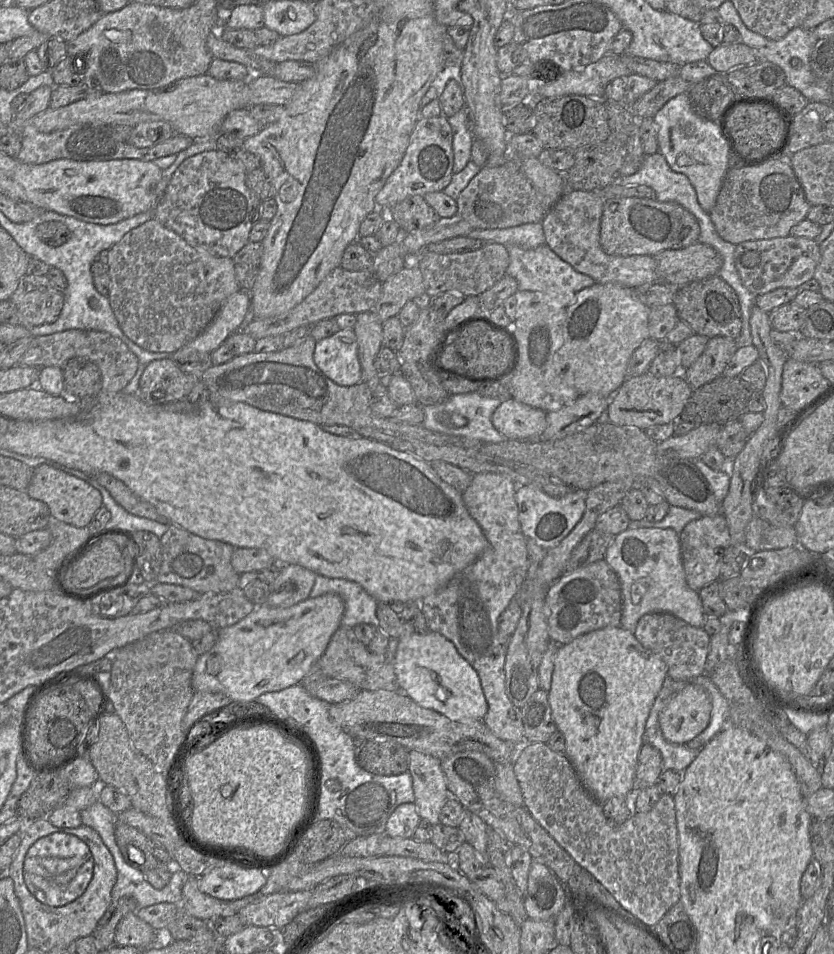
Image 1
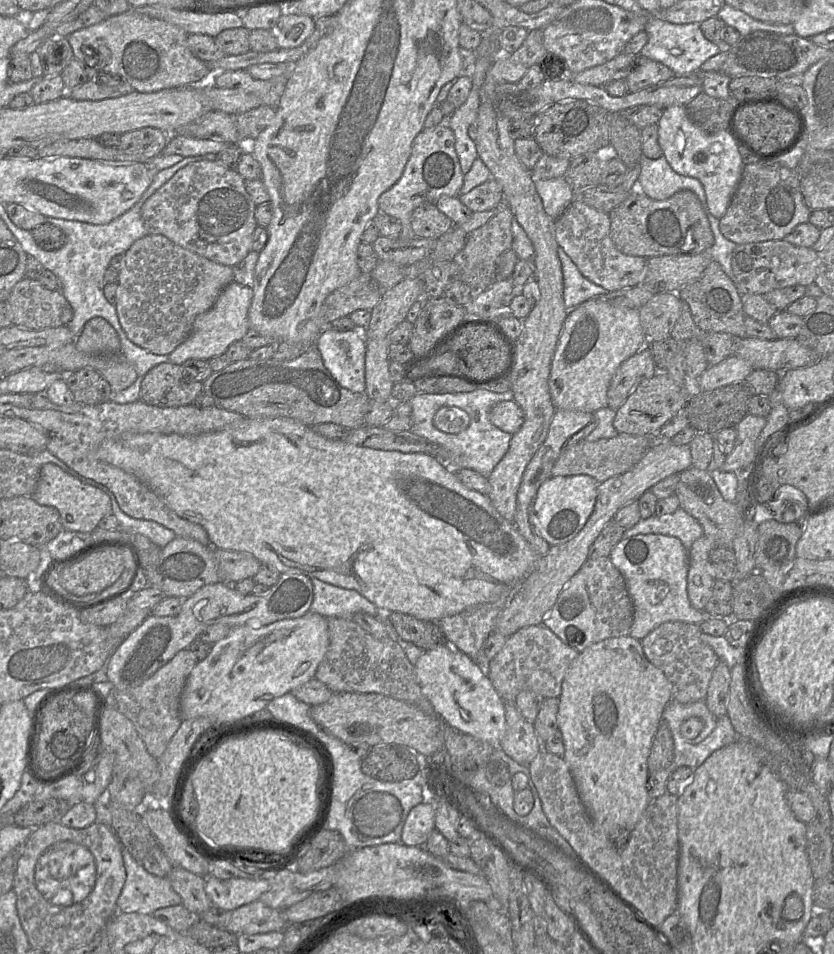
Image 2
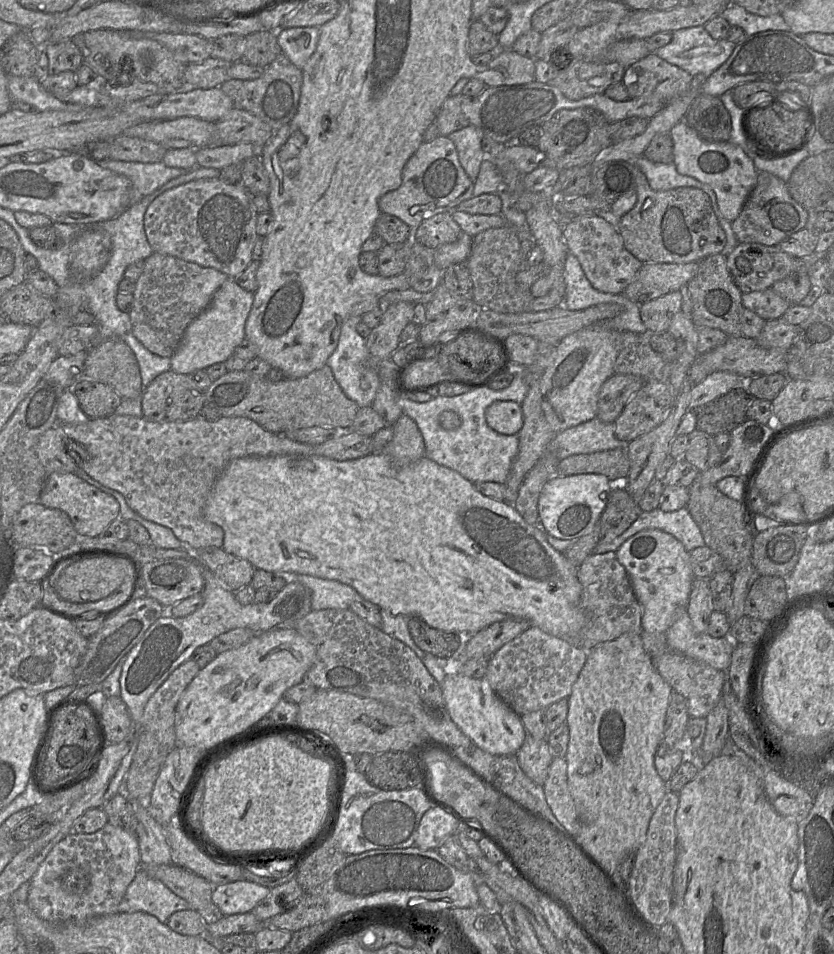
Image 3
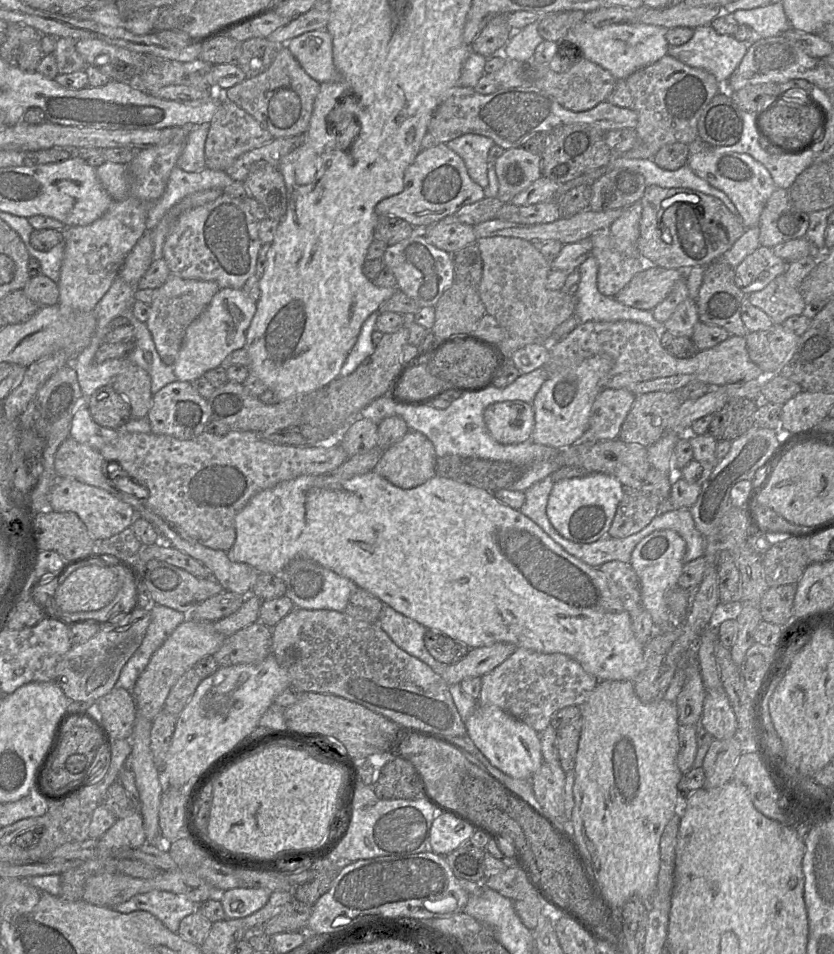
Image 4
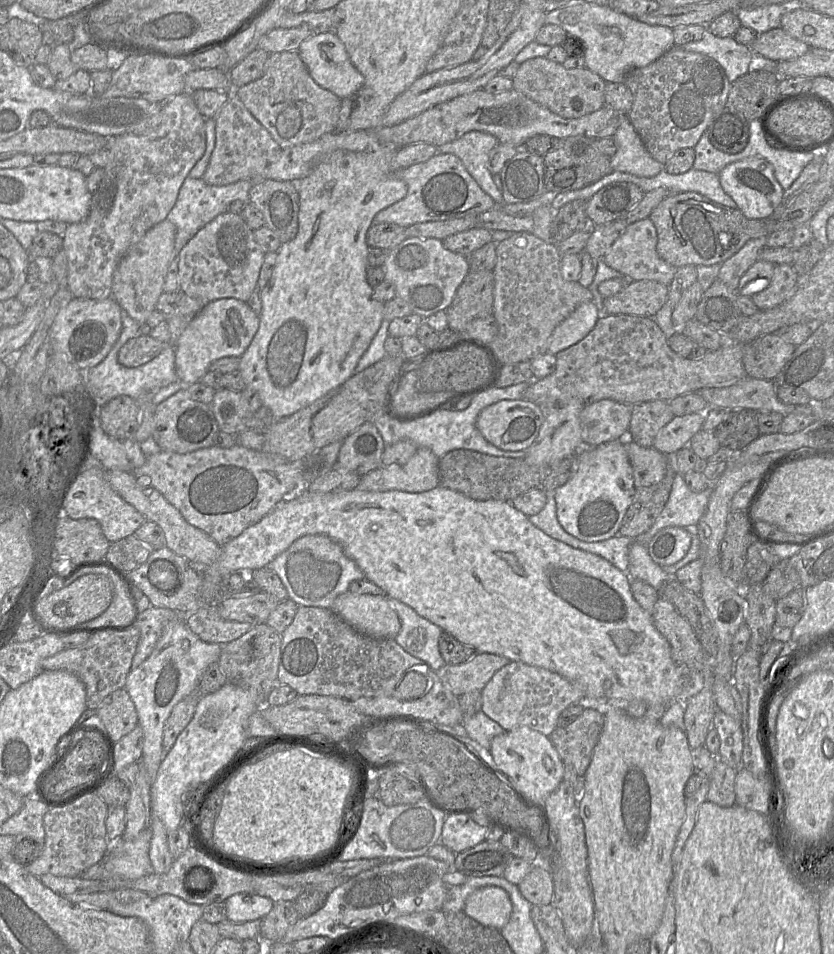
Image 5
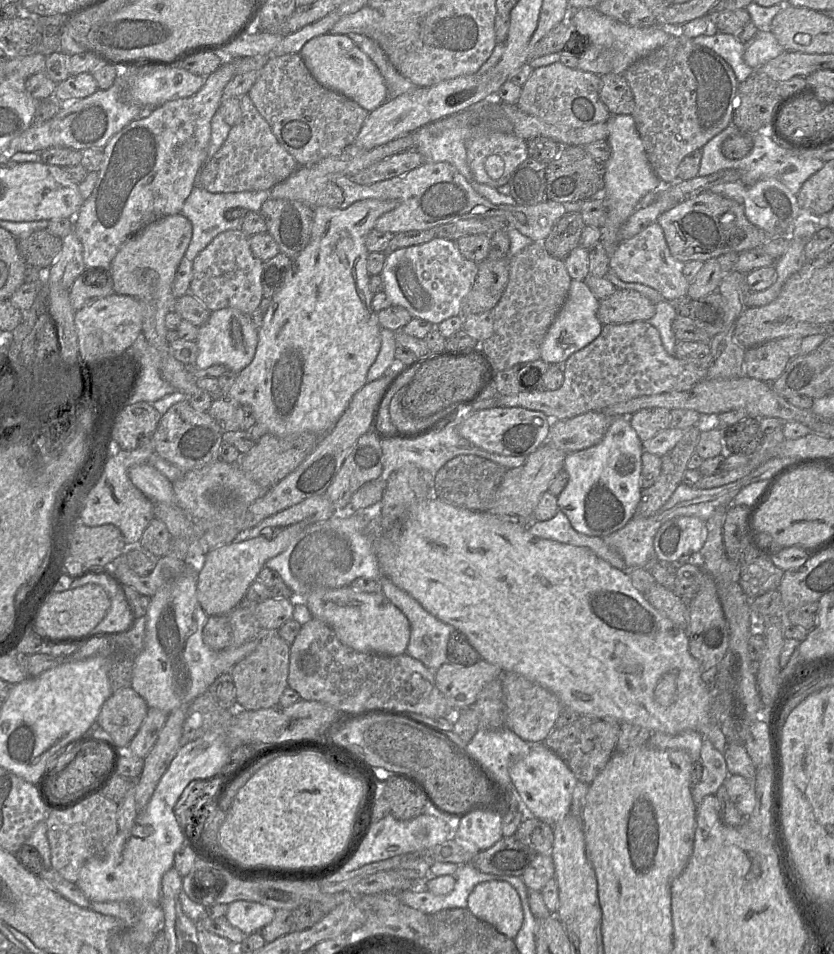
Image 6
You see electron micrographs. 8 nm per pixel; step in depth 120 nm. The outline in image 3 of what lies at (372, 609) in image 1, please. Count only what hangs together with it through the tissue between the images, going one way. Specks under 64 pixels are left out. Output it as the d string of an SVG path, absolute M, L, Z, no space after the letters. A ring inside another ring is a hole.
M298 574L290 579L300 582L311 592L312 611L334 609L347 610L352 602L363 597L351 586L339 581Z

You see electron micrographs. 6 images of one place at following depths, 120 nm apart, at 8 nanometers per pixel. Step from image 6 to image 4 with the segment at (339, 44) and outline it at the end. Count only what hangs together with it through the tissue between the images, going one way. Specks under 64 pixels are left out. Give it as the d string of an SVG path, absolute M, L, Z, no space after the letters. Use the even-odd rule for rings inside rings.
M326 30L306 32L285 45L302 68L319 83L336 82L341 75L333 61L333 40Z

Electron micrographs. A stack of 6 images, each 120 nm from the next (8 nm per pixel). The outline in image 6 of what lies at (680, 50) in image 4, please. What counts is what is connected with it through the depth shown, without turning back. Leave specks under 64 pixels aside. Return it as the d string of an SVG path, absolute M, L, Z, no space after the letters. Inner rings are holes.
M717 32L712 36L697 36L692 39L694 43L720 55L730 65L739 83L745 81L755 71L744 61L746 45L734 34Z

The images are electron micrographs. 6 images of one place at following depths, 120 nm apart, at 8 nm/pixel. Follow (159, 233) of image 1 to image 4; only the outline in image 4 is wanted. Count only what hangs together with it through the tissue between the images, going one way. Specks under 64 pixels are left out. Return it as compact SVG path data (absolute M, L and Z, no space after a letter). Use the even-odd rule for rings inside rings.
M170 272L165 283L152 291L146 325L165 364L174 367L186 329L203 312L219 289L215 281L184 279Z

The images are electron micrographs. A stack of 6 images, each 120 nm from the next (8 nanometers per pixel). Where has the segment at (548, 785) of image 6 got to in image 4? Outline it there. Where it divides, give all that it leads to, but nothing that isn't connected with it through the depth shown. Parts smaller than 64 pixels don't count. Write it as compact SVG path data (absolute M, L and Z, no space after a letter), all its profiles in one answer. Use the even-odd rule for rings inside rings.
M478 705L465 726L467 734L489 761L514 778L530 780L544 762L538 732L498 706Z

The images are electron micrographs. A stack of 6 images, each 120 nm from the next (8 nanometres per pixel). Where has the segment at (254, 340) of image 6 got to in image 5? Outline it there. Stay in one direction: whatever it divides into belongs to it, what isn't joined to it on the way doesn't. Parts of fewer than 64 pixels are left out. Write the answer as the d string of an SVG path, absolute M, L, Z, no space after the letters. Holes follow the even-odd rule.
M223 298L208 302L188 324L175 345L178 379L185 386L201 380L213 361L223 357L241 357L259 329L259 316L247 302Z

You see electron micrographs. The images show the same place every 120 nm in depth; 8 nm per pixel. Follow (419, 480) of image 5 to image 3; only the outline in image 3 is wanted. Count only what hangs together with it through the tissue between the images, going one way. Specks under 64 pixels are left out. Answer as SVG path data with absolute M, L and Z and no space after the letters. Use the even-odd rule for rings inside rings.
M406 414L393 425L394 435L385 447L388 454L398 465L408 465L426 456L425 441L416 422Z

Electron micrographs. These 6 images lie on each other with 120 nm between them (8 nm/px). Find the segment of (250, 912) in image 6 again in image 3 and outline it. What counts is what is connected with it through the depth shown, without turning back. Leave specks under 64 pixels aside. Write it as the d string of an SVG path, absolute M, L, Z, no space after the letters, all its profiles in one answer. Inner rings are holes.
M246 880L214 885L211 899L223 916L252 911L269 893L270 888Z

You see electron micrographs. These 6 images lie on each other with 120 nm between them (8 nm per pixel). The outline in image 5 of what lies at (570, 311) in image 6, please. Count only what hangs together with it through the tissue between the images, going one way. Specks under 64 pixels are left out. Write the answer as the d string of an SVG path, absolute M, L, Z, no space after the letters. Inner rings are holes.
M593 301L580 304L554 329L549 338L547 352L556 355L578 343L595 327L599 318L599 311Z

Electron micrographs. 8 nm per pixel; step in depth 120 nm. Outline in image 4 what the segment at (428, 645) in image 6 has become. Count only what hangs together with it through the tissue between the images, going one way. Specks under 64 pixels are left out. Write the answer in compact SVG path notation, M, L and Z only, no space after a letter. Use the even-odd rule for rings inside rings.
M384 604L378 618L379 627L391 640L408 654L420 659L441 675L448 664L437 661L426 649L426 627Z

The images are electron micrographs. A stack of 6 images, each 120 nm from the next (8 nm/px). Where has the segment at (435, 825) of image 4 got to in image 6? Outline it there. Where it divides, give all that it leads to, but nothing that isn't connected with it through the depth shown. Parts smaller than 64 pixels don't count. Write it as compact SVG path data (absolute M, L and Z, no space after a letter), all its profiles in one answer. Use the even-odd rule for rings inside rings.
M484 806L461 816L455 839L471 842L485 850L503 837L503 814Z

